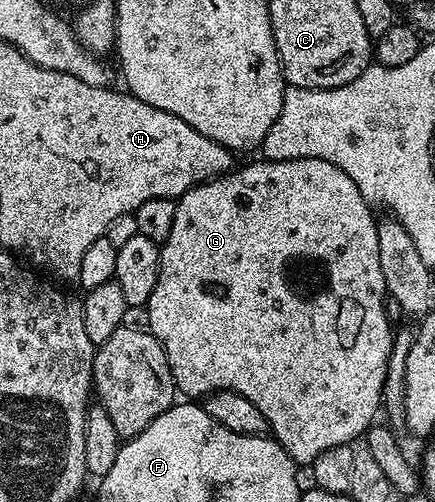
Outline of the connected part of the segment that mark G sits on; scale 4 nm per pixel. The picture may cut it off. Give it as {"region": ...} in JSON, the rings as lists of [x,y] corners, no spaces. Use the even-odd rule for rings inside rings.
{"region":[[[263,157],[260,160],[260,163],[245,164],[240,171],[232,169],[225,175],[208,179],[206,183],[199,183],[196,187],[190,187],[184,195],[179,196],[175,205],[173,229],[169,233],[169,237],[161,244],[159,252],[159,276],[157,277],[157,285],[153,289],[153,293],[146,305],[148,313],[146,326],[149,328],[151,334],[159,340],[161,346],[163,346],[163,352],[169,361],[169,369],[173,373],[175,385],[180,396],[206,397],[214,391],[231,390],[233,393],[241,394],[242,397],[247,397],[249,401],[253,401],[253,405],[257,405],[257,409],[261,409],[261,413],[265,413],[265,421],[267,422],[270,434],[283,446],[285,453],[289,453],[289,457],[295,464],[309,465],[318,455],[325,453],[325,449],[346,447],[354,444],[353,441],[358,435],[359,438],[366,436],[367,428],[376,422],[375,414],[380,414],[381,411],[383,387],[387,383],[387,366],[389,365],[389,357],[391,356],[393,330],[391,331],[391,323],[387,320],[387,307],[383,304],[385,301],[388,302],[389,296],[387,286],[385,285],[385,277],[381,273],[381,253],[377,249],[379,223],[377,219],[371,216],[371,211],[373,211],[372,204],[368,203],[365,197],[361,197],[357,185],[344,171],[337,169],[337,165],[333,165],[324,159],[268,159]]]}

